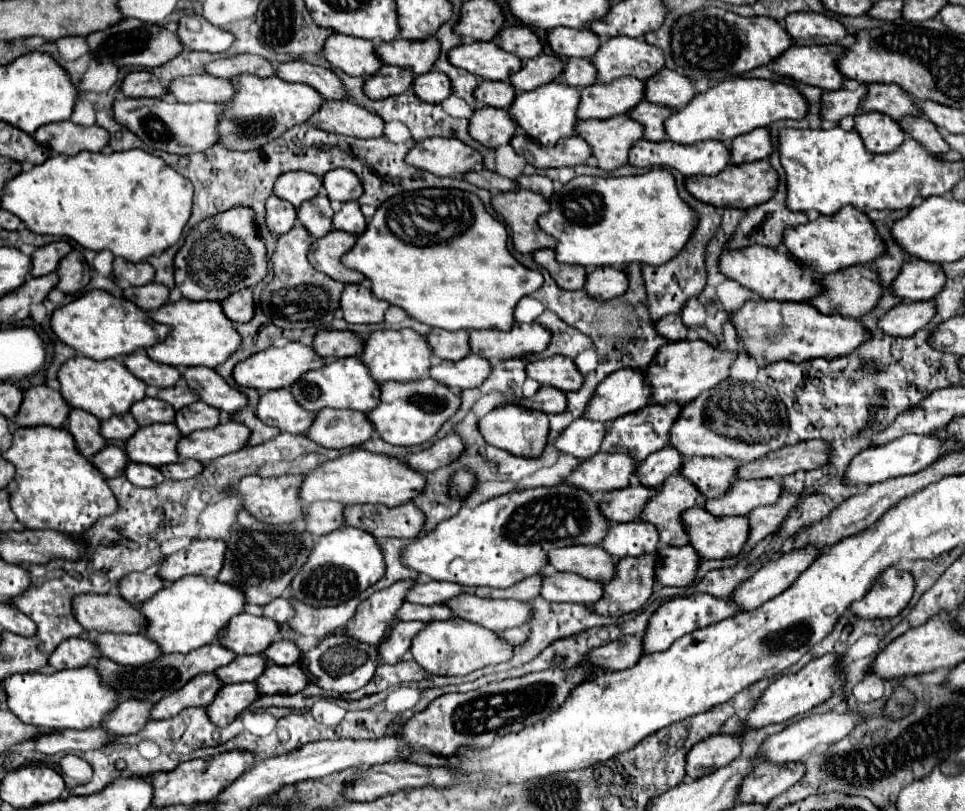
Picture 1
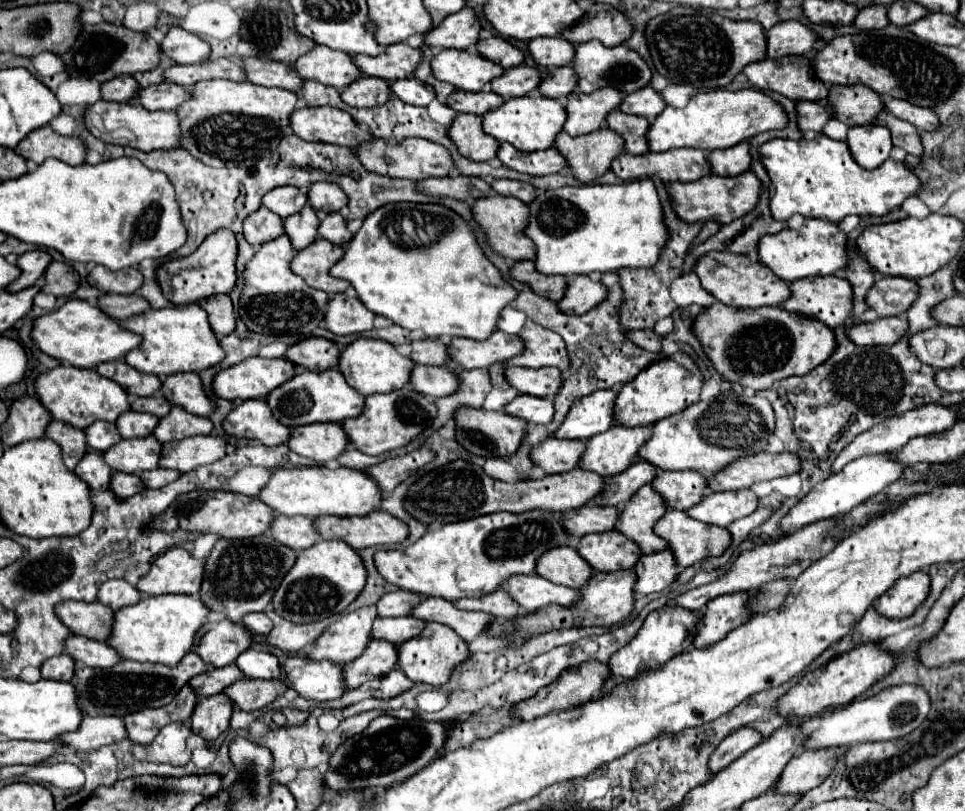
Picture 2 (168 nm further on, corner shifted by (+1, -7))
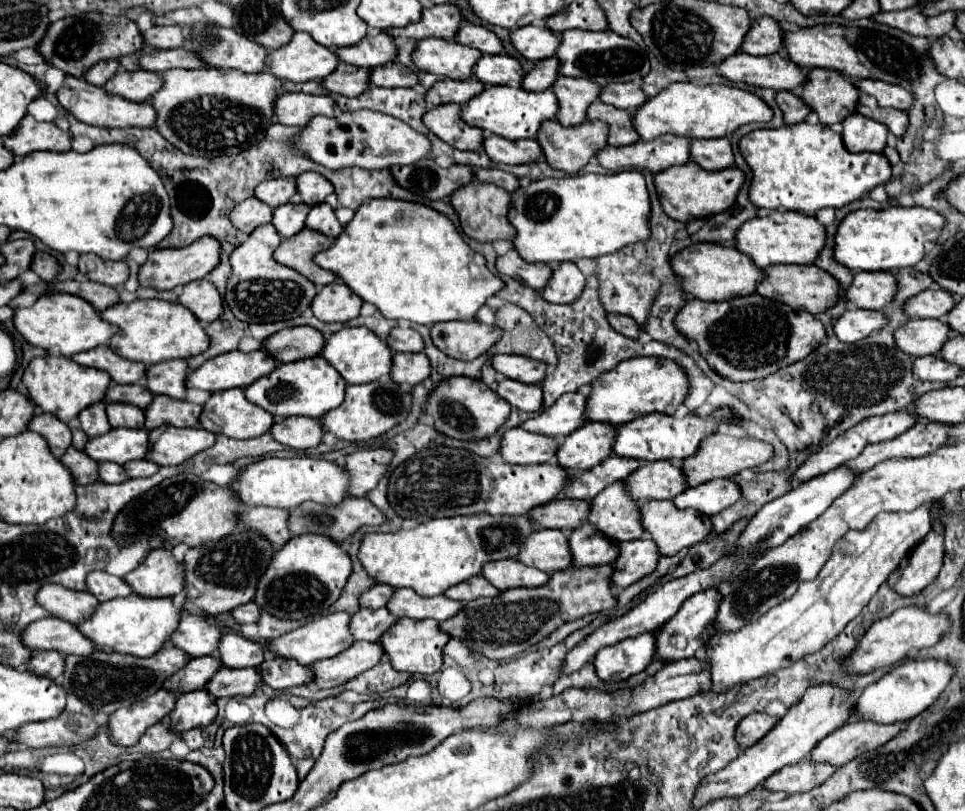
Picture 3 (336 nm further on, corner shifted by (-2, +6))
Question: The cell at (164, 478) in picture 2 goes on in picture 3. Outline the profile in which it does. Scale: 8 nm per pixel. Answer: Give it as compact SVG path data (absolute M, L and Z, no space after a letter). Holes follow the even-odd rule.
M132 460L128 464L124 464L128 476L132 478L140 478L140 476L152 476L156 474L156 470L160 470L160 466L156 466L156 462L148 462L148 460Z

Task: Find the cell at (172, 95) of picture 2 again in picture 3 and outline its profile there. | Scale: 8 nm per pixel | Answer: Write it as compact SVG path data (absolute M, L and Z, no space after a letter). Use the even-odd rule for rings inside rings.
M122 68L116 74L116 78L106 82L104 90L110 92L110 94L118 94L118 96L132 100L132 102L146 102L162 86L164 86L162 76L156 74L156 72L148 72L148 70L128 72L128 70Z

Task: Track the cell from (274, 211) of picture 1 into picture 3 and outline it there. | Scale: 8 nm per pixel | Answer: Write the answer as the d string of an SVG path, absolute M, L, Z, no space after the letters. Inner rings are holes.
M248 198L232 210L230 218L232 218L232 224L240 232L250 234L252 230L256 230L256 226L272 222L272 208L264 202L260 202L258 198Z

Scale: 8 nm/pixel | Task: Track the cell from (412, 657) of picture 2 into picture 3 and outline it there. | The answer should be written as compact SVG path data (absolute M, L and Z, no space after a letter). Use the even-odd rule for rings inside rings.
M400 618L388 632L384 632L380 642L390 658L390 664L398 672L434 674L442 668L442 648L450 642L450 638L440 630L440 624L436 620L426 618L424 622L416 622L412 618Z

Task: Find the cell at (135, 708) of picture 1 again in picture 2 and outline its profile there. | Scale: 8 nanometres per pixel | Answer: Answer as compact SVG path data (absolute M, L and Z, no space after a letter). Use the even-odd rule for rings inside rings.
M89 717L81 721L77 731L57 737L63 747L73 751L95 751L99 747L125 739L125 725L121 717Z

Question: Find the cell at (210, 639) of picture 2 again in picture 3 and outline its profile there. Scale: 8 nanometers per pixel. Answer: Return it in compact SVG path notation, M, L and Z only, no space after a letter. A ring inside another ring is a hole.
M186 614L184 620L180 620L180 626L174 632L172 642L180 650L196 658L196 656L206 656L206 654L216 656L220 638L222 638L220 626L210 624L206 616Z

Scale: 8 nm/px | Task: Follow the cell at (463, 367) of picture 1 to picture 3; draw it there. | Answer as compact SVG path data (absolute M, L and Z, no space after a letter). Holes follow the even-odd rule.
M424 352L418 354L394 354L394 366L392 366L392 380L402 384L420 384L428 374L432 372L432 364L428 362L428 356Z

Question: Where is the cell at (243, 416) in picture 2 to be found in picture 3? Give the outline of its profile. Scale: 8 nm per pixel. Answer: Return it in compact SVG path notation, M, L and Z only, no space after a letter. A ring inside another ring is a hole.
M232 388L214 392L204 404L200 426L230 438L256 438L272 430L274 416L244 398L244 390Z

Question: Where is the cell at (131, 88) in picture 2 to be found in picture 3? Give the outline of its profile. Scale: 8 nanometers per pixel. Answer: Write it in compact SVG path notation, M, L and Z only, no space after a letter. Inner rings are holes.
M108 60L108 62L98 62L96 66L90 68L90 72L84 74L84 78L94 84L94 86L104 86L120 68L118 60Z

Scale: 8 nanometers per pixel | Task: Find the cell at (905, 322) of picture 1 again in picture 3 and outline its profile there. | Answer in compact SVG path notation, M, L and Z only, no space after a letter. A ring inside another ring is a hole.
M850 308L838 318L838 322L834 324L834 332L842 342L856 342L866 338L874 330L884 328L886 324L888 324L888 316L882 310Z

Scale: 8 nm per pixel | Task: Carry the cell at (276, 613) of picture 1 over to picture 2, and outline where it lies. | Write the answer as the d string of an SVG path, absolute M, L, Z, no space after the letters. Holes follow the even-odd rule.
M249 613L249 615L245 615L243 617L243 625L249 629L249 631L253 631L253 633L257 633L257 635L267 635L269 631L271 631L271 623L269 623L269 617L265 615L265 613Z

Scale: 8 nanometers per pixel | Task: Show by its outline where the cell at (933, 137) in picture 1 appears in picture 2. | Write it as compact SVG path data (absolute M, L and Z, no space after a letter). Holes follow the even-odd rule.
M881 111L877 115L877 119L873 119L871 123L873 125L887 127L891 131L891 137L893 137L893 145L895 147L905 149L909 155L921 157L921 139L919 139L919 131L913 125L909 125L907 121L897 119L889 111Z

